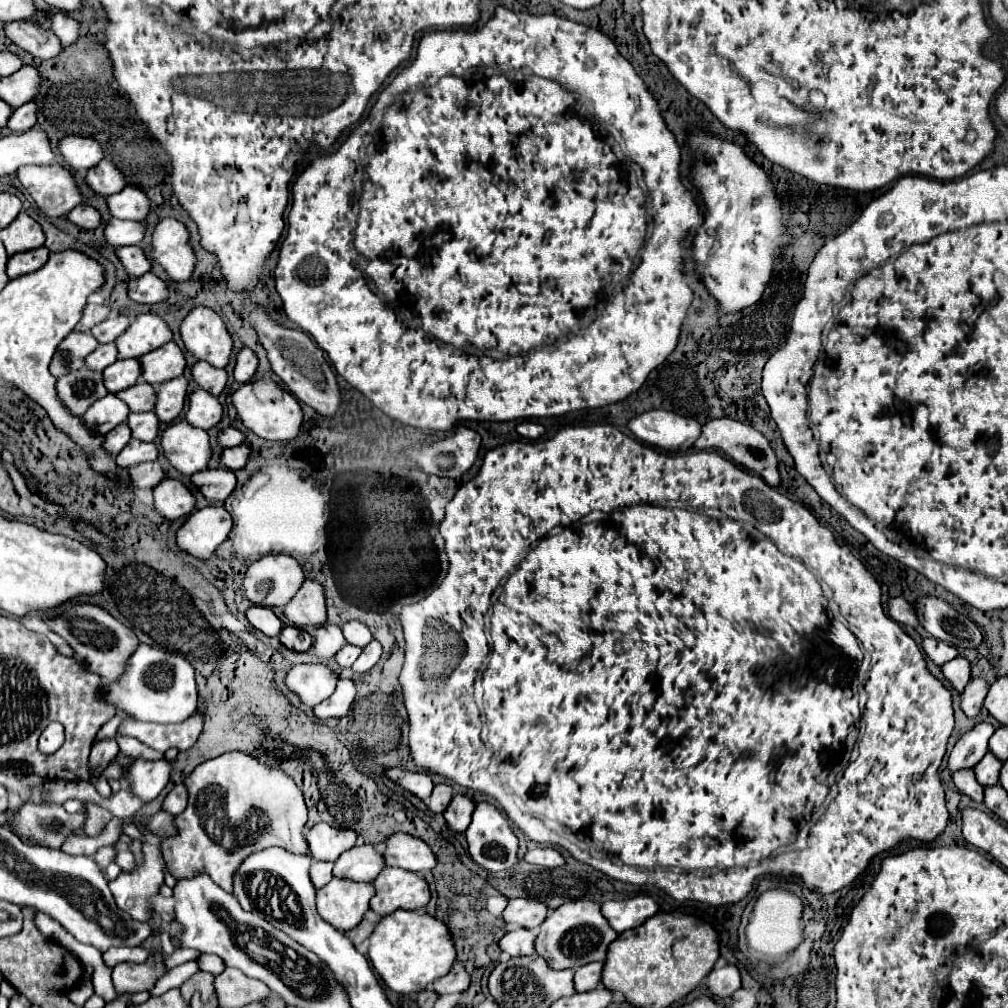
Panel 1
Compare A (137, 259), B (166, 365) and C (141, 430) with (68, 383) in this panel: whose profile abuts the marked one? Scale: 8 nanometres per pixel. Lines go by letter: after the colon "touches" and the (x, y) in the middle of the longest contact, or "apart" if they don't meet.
A: apart
B: apart
C: apart

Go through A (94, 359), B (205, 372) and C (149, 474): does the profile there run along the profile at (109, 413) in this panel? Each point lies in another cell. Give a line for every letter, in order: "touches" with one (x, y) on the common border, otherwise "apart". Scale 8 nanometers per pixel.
A: apart
B: apart
C: apart

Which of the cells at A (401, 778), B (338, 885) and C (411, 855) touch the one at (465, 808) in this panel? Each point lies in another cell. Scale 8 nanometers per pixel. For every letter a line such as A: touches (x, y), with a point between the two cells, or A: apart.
A: apart
B: apart
C: apart

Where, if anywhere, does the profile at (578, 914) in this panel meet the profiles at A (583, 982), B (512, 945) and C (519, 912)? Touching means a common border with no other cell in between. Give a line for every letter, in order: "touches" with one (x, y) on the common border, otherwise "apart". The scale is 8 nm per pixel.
A: touches (588, 963)
B: touches (534, 942)
C: touches (542, 921)

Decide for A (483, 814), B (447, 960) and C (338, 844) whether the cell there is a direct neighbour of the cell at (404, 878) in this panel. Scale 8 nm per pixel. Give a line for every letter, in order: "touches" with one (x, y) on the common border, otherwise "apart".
A: apart
B: touches (403, 909)
C: apart

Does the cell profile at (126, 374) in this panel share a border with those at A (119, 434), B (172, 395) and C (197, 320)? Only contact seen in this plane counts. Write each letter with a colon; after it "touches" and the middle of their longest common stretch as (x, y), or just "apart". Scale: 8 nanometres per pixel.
A: apart
B: apart
C: apart

